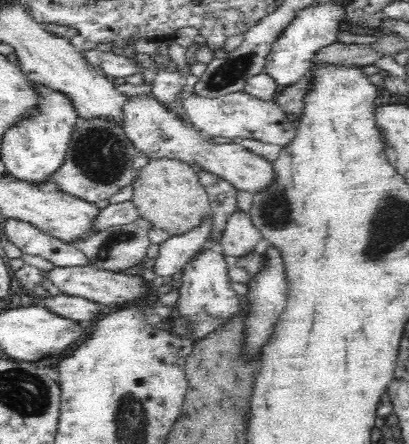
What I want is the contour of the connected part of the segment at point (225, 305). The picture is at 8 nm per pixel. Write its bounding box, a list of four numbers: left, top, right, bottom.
[176,249,240,339]

